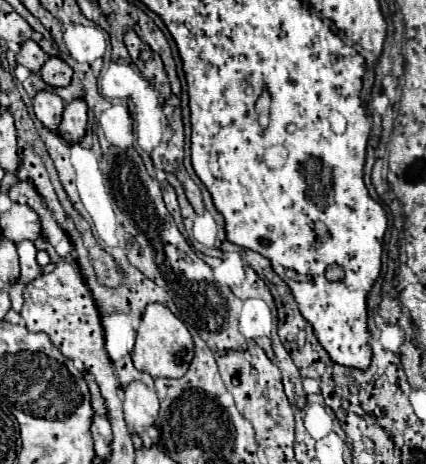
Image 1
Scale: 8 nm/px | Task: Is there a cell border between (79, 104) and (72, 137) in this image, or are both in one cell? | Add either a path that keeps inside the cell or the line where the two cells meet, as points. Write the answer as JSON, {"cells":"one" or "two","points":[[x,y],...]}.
{"cells":"one","points":[[83,121]]}

